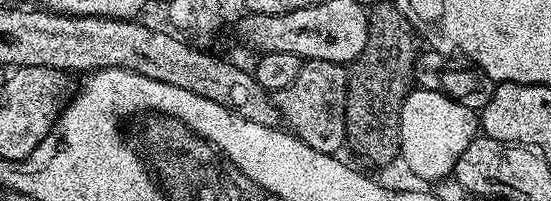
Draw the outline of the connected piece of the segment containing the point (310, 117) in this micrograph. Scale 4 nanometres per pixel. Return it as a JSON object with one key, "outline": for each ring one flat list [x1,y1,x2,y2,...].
{"outline":[[306,60,302,63,299,78,291,82,283,90,275,94,277,109,281,115,284,127,306,142,321,142,317,140,341,140,345,135,345,111,347,110,347,90,349,89,349,70,346,65,322,60]]}

